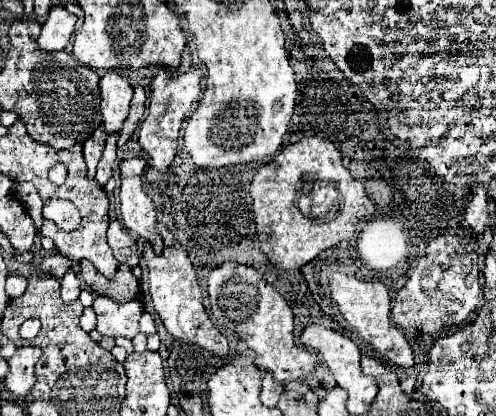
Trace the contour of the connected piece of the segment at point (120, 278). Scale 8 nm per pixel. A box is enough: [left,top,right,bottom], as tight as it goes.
[81,260,139,302]

